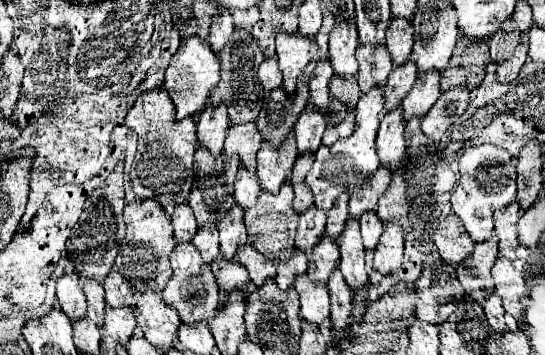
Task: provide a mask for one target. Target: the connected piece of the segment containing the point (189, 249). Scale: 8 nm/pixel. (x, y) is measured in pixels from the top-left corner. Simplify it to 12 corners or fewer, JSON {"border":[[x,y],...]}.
{"border":[[191,242],[175,246],[163,290],[181,322],[217,314],[219,286]]}

